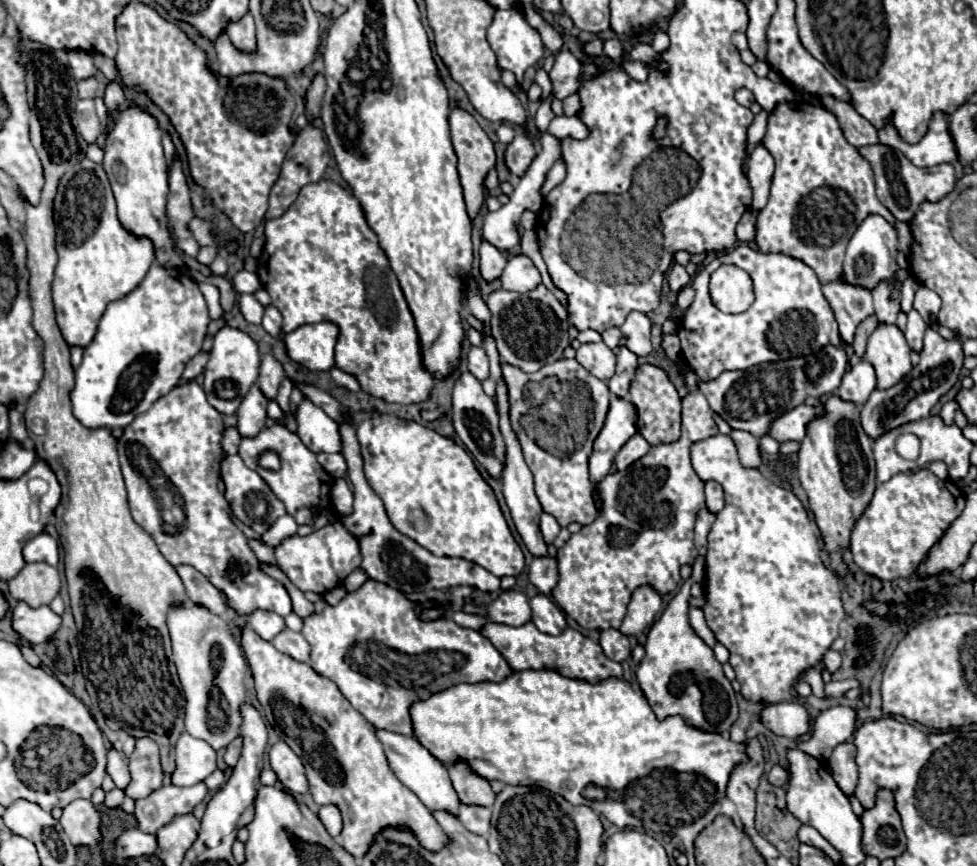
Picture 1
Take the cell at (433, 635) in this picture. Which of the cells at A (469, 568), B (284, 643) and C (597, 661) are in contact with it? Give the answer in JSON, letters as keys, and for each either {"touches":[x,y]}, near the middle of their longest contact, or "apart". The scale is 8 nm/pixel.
{"A":{"touches":[388,585]},"B":{"touches":[308,643]},"C":{"touches":[496,649]}}

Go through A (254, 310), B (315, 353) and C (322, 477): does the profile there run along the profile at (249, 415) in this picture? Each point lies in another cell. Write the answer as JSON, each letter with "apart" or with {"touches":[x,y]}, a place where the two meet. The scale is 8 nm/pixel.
{"A":"apart","B":"apart","C":{"touches":[256,434]}}

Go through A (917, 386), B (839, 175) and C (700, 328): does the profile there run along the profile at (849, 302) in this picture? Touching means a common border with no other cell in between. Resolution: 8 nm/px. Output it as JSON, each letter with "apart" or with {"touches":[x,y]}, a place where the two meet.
{"A":"apart","B":{"touches":[831,279]},"C":{"touches":[833,314]}}

